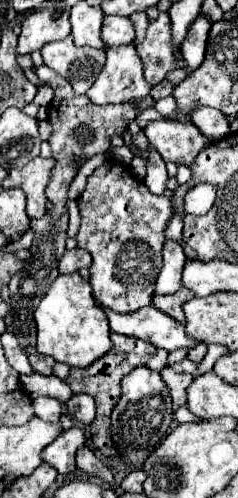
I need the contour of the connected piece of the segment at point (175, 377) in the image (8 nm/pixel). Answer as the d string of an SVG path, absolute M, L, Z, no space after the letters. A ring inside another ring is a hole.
M169 368L161 370L161 378L165 380L165 384L169 386L171 390L171 398L173 398L173 406L185 406L187 404L187 388L189 384L193 382L193 376L191 374L179 374L179 372L173 372Z

